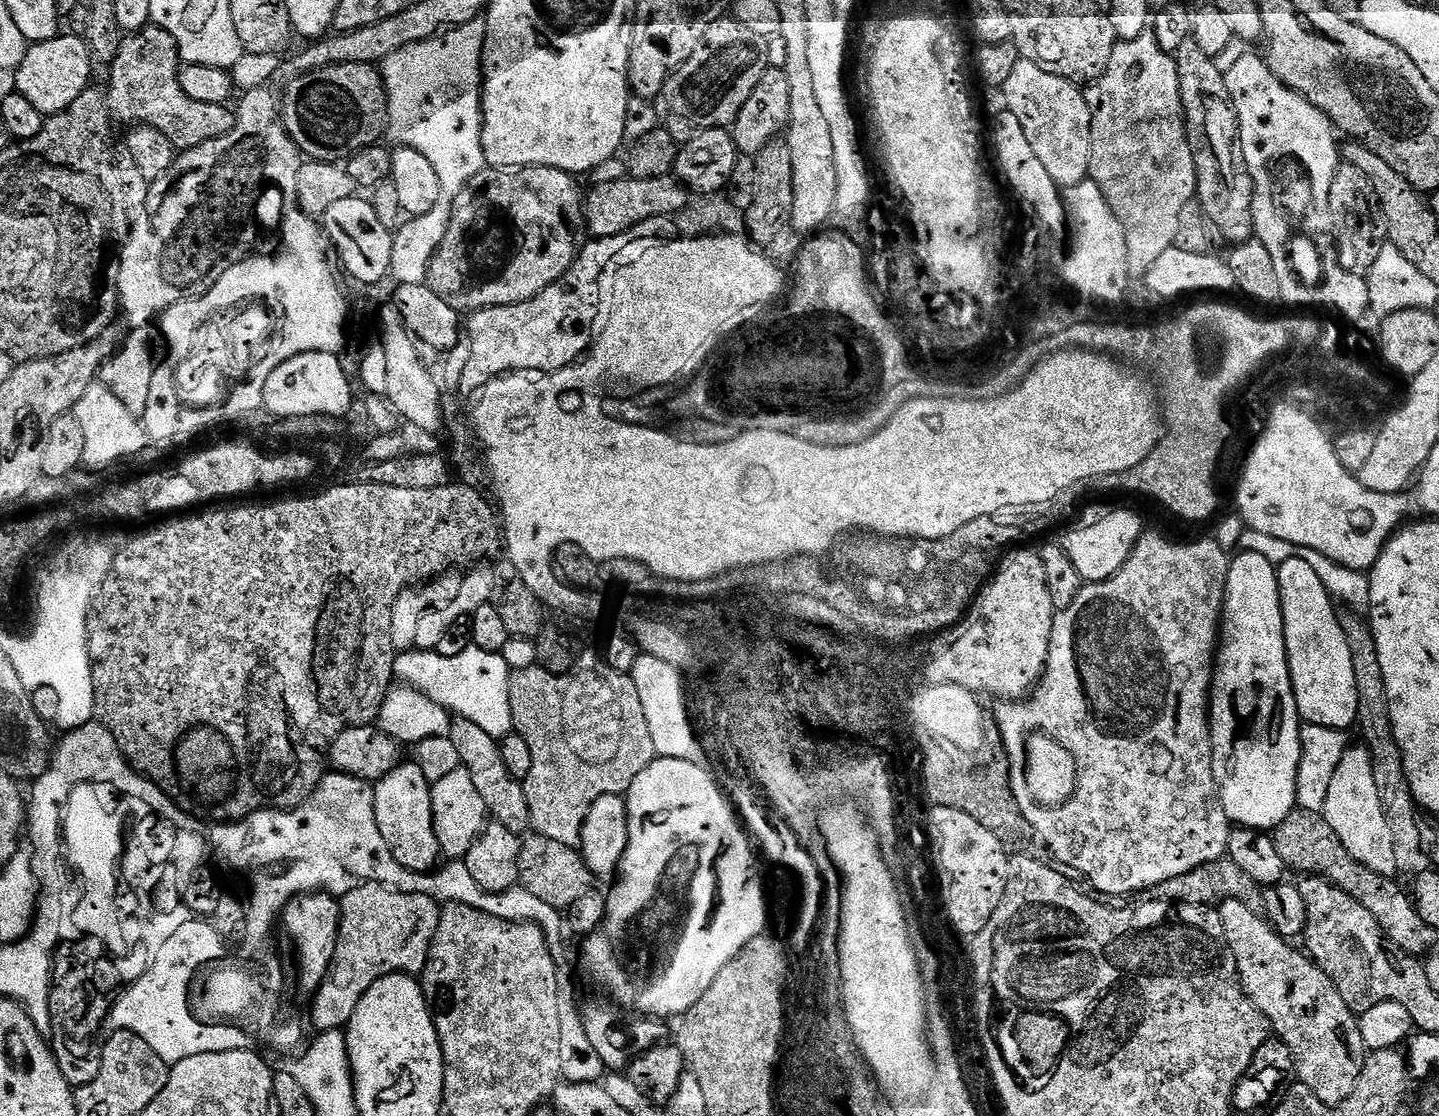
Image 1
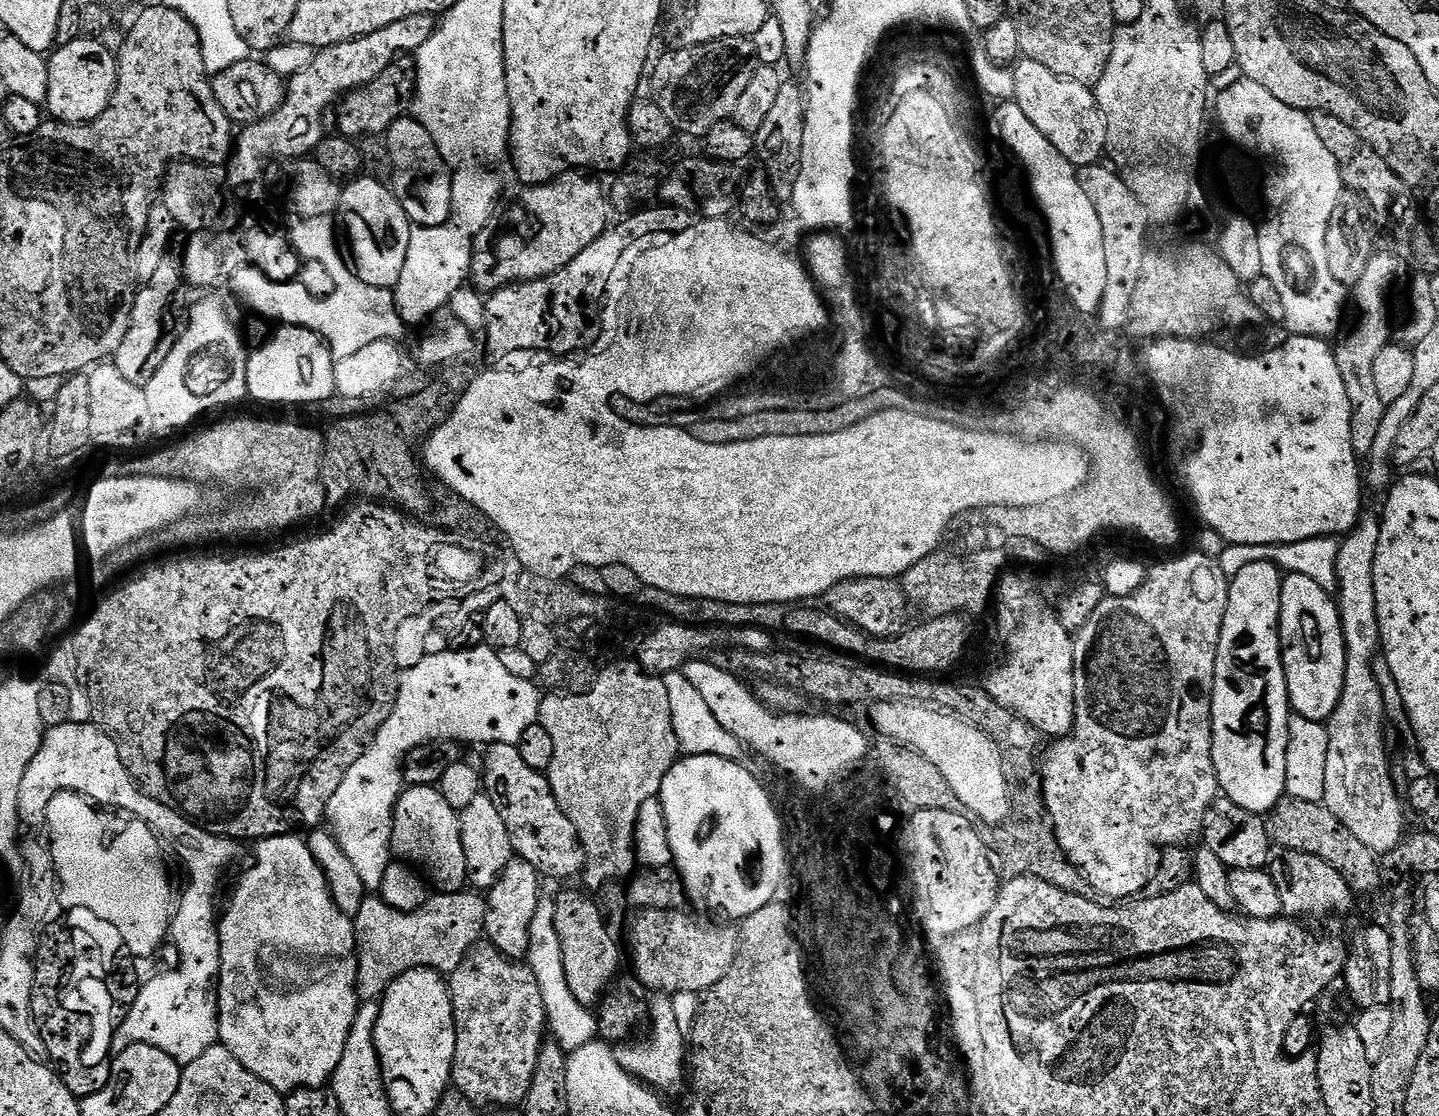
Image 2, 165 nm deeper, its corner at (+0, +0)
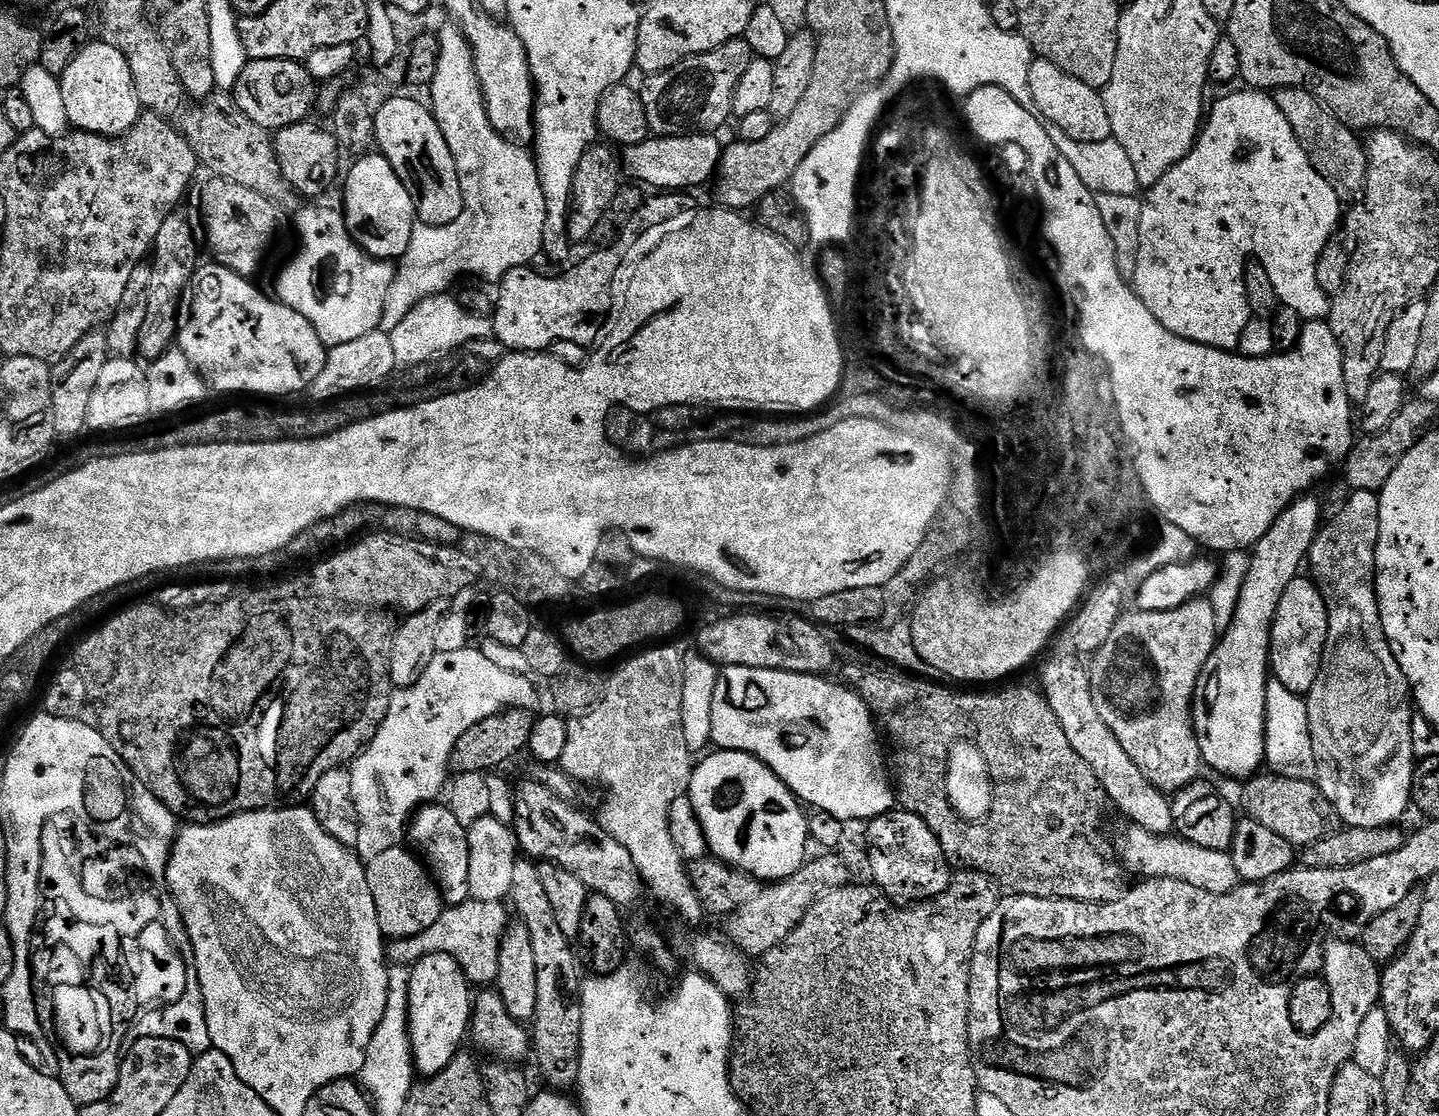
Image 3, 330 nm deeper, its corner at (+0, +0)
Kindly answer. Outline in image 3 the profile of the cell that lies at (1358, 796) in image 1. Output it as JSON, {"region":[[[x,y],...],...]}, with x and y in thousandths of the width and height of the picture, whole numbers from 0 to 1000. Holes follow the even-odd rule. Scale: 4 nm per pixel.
{"region":[[[940,440],[937,449],[928,459],[926,467],[921,469],[915,478],[912,492],[909,495],[908,508],[912,508],[910,519],[915,524],[921,539],[921,550],[923,551],[923,567],[921,568],[921,579],[919,597],[916,600],[916,608],[913,615],[909,620],[908,630],[909,642],[910,643],[910,661],[913,665],[913,679],[915,680],[914,702],[917,703],[917,710],[926,720],[926,728],[931,731],[937,742],[963,742],[974,737],[976,727],[981,720],[981,694],[985,684],[985,678],[981,678],[981,638],[983,642],[983,628],[981,618],[978,616],[977,604],[974,604],[974,597],[969,590],[966,579],[963,575],[963,568],[960,561],[960,554],[956,539],[956,490],[958,489],[958,475],[959,474],[959,446],[956,441]]]}

